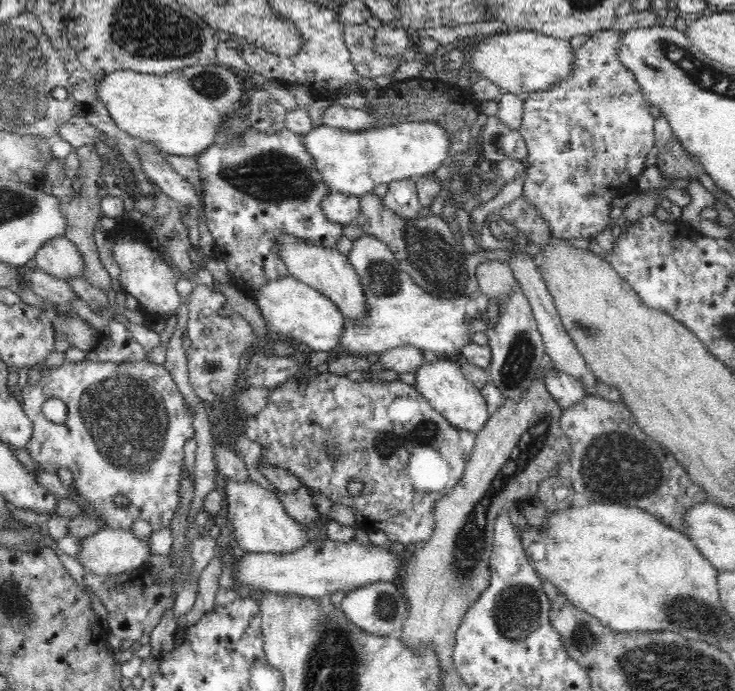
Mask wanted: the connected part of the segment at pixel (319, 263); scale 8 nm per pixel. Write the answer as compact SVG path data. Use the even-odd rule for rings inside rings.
M280 236L276 243L278 243L278 253L280 253L284 265L288 267L290 275L328 297L338 306L345 318L358 322L366 316L366 312L368 312L366 293L364 293L360 275L356 273L356 269L348 261L346 255L342 255L336 247L310 246L295 236Z

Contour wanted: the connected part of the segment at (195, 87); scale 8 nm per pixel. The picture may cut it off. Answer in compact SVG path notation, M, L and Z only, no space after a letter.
M190 66L182 70L174 70L164 76L135 72L135 70L116 70L104 74L98 82L98 97L106 104L108 113L124 132L137 138L138 141L154 144L162 153L176 156L198 155L216 143L216 134L224 118L240 108L240 102L246 92L240 84L242 75L230 68L216 66Z

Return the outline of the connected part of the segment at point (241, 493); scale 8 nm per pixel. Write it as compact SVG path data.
M251 479L248 482L235 482L229 480L226 484L226 508L228 518L232 522L234 528L234 536L238 542L238 547L246 553L289 553L302 548L313 537L308 536L308 532L294 517L290 516L283 507L282 501L278 499L277 494L265 490L253 482Z

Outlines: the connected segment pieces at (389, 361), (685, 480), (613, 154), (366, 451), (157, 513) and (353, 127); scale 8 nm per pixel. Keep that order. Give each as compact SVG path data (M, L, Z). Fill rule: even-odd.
M398 346L386 350L375 358L384 365L386 370L396 373L416 373L424 364L424 354L416 346Z
M586 396L574 407L564 409L560 420L562 431L570 439L570 480L574 493L586 495L592 503L619 504L645 510L666 526L674 527L689 537L683 528L684 515L693 506L708 501L702 487L692 482L686 469L668 453L665 447L653 441L636 423L626 404L609 402L600 396Z
M606 29L599 30L590 34L590 38L574 50L574 70L570 74L570 78L561 80L553 84L548 90L536 91L529 93L526 100L524 100L524 108L522 110L522 124L518 128L522 135L524 142L528 146L528 155L526 161L529 166L526 166L526 180L523 182L522 196L530 201L530 205L536 207L538 215L546 219L550 223L550 230L555 238L571 239L571 238L585 238L592 240L597 234L600 234L607 226L610 226L610 202L612 198L617 195L630 194L630 192L637 192L638 176L642 174L646 166L646 154L654 147L654 123L655 119L650 112L650 101L644 97L640 83L636 79L636 75L622 65L620 55L618 55L618 46L622 42L622 31Z
M327 371L320 374L320 376L316 376L314 380L308 380L308 382L304 378L299 380L289 379L282 385L282 388L272 390L270 395L268 395L266 408L262 412L258 412L256 416L246 418L244 425L246 425L244 432L248 438L262 445L261 462L267 462L267 464L272 466L283 468L286 472L294 474L306 487L319 491L333 502L342 504L344 507L350 507L353 515L353 524L356 527L367 532L382 530L388 538L388 545L394 548L402 548L408 544L430 540L434 532L435 504L439 498L450 494L454 490L454 486L462 479L466 463L470 460L477 437L476 434L472 434L467 430L460 430L451 426L446 421L446 418L434 410L426 401L426 398L410 384L404 384L404 382L397 379L393 382L372 382L365 378L354 382L354 380L349 380L346 375L337 376L336 374L329 374ZM353 479L362 482L362 485L364 485L364 490L358 496L351 496L349 490L347 490L347 485Z
M92 360L79 361L77 363L64 362L60 368L50 368L43 370L42 380L38 384L27 384L21 394L24 399L23 410L28 416L28 419L32 422L32 440L28 442L28 454L33 460L38 462L42 469L51 474L58 474L60 468L68 467L74 474L72 487L74 489L75 496L78 496L76 500L83 505L83 514L96 515L98 522L103 527L110 527L114 529L128 530L136 522L136 520L146 520L151 526L152 532L158 532L163 528L170 526L170 521L176 514L178 504L180 504L180 480L182 480L182 471L184 470L184 442L188 438L195 438L194 432L194 417L189 414L189 410L185 406L185 399L178 391L172 374L166 370L162 364L153 364L142 360L142 362L128 362L126 364L118 363L117 361L111 362L92 362ZM50 398L60 398L63 402L66 402L68 408L68 419L62 424L56 424L50 422L44 414L42 414L42 406L46 400ZM117 494L127 496L130 500L127 506L118 507L112 498Z
M336 102L331 103L322 116L324 125L350 130L352 133L356 133L356 130L362 130L362 128L370 128L374 124L374 117L370 116L368 111L346 108Z

